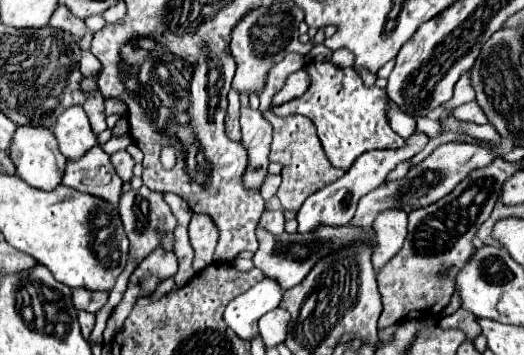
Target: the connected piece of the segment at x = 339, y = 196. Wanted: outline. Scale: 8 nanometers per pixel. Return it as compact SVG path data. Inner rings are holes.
M416 132L412 134L404 148L398 148L398 150L370 150L370 152L364 152L360 158L356 158L356 164L352 164L352 168L342 176L338 178L336 182L324 186L322 190L314 192L304 204L302 208L298 210L298 232L300 234L306 234L306 232L314 232L318 230L320 226L344 226L352 220L354 212L356 212L356 204L358 200L368 194L372 188L380 186L388 172L392 168L396 168L396 164L400 164L402 160L408 160L412 156L416 156L424 146L428 144L428 136L422 134L422 132Z

